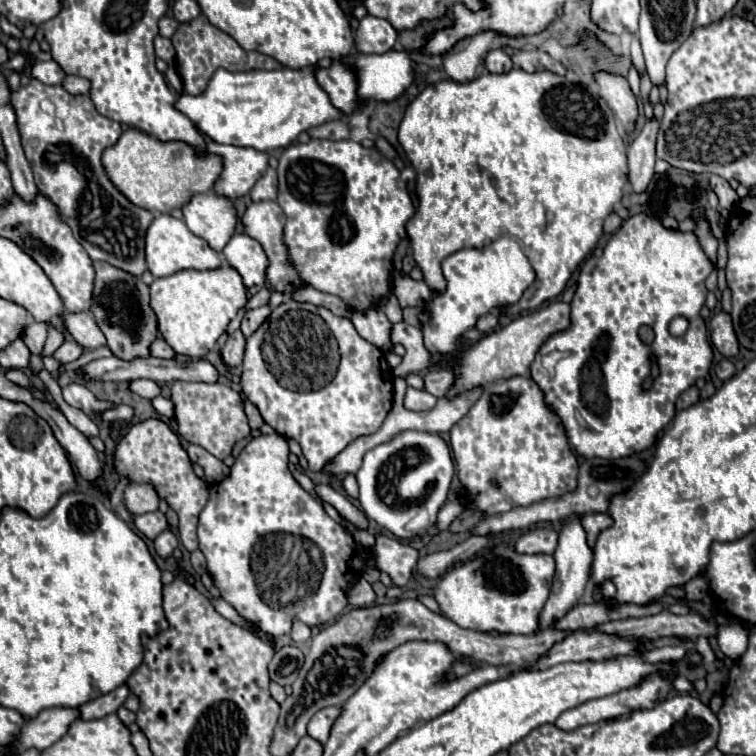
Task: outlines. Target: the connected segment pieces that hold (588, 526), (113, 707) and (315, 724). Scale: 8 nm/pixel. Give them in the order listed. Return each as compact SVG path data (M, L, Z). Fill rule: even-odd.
M595 513L595 515L583 515L583 527L587 531L589 537L589 545L595 545L595 539L599 535L599 531L603 531L605 527L609 527L613 523L613 519L607 515L607 523L605 523L605 513Z
M121 685L121 687L117 687L113 693L101 695L101 697L97 697L95 701L89 701L89 703L81 705L81 707L79 707L81 719L93 721L93 719L101 719L101 717L107 717L107 715L115 713L115 711L123 705L123 701L127 699L127 695L129 695L127 685Z
M325 707L321 711L317 711L313 715L313 719L309 721L307 725L307 733L311 737L315 737L317 741L325 743L329 739L329 733L331 733L331 727L333 727L333 721L341 715L341 707Z

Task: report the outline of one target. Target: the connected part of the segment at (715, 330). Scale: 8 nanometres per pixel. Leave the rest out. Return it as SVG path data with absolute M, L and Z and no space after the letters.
M723 311L717 313L711 319L709 329L711 329L711 341L719 349L721 355L735 357L739 353L739 343L737 343L737 337L735 337L733 325L731 325L731 317L727 313L723 313Z

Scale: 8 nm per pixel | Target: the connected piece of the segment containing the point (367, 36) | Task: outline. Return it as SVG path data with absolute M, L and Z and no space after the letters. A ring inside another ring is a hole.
M365 15L355 31L355 41L361 53L387 53L397 41L397 31L389 21Z

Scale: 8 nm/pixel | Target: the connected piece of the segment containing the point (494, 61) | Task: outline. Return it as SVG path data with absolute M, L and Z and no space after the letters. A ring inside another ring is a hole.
M495 49L495 51L489 51L487 57L485 57L485 67L489 73L505 73L513 67L509 55L501 49Z

